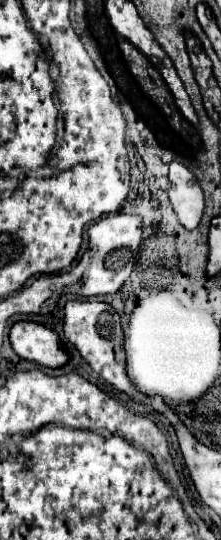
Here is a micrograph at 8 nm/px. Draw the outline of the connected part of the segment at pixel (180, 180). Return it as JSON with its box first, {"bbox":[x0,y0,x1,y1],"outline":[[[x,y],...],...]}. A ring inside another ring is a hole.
{"bbox":[170,162,204,230],"outline":[[[180,162],[170,164],[170,202],[180,224],[188,230],[194,230],[202,218],[204,210],[204,194],[194,178],[194,174]]]}

